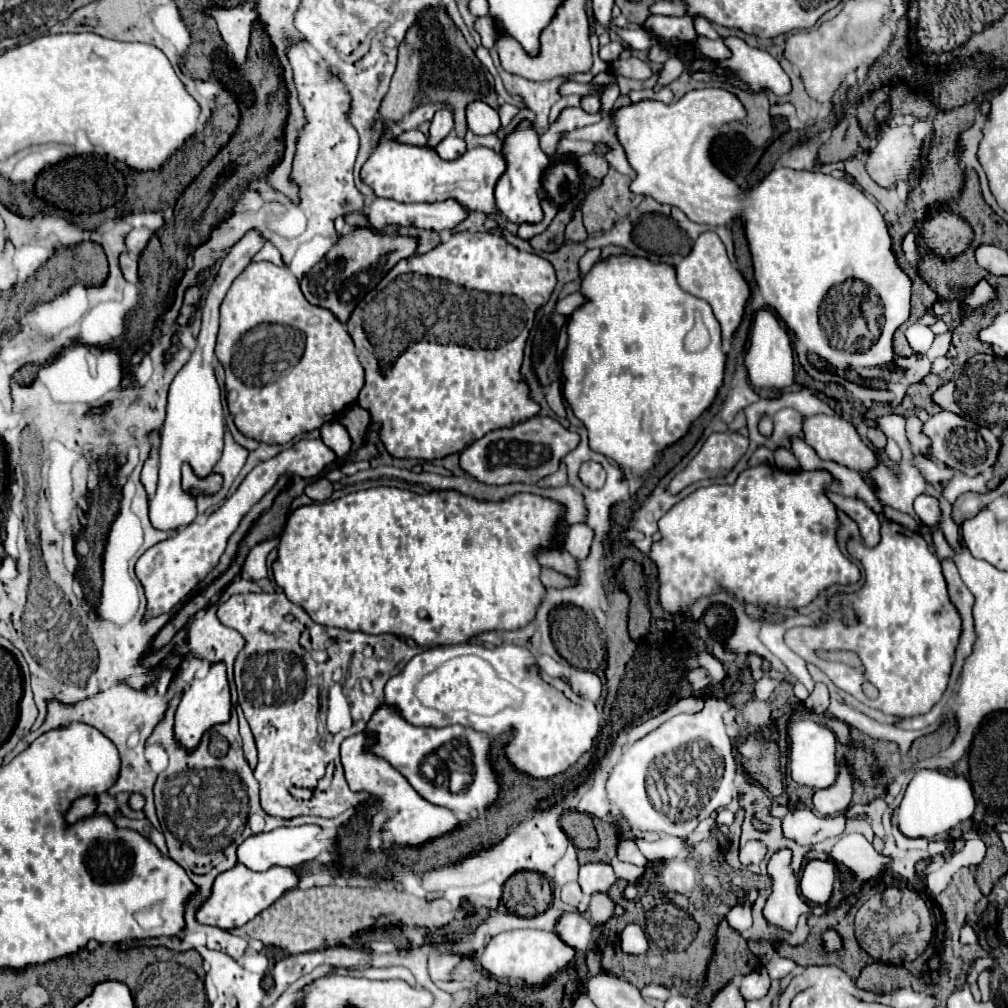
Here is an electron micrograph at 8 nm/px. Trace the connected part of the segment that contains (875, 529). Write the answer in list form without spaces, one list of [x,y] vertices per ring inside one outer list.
[[[826,492],[826,495],[840,510],[844,510],[846,514],[850,514],[858,526],[860,526],[860,534],[866,546],[876,546],[880,542],[880,521],[878,515],[875,514],[862,500],[856,498],[846,498],[840,494]]]

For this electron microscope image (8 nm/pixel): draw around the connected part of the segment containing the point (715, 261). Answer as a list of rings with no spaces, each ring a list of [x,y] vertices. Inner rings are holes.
[[[702,232],[694,242],[692,252],[686,258],[682,258],[682,262],[676,266],[676,272],[678,272],[678,284],[686,292],[706,300],[712,306],[716,320],[722,324],[722,338],[726,342],[730,342],[732,334],[736,332],[736,328],[742,320],[744,304],[750,296],[750,288],[744,282],[738,268],[734,264],[730,264],[728,256],[726,256],[726,248],[724,248],[722,240],[718,238],[718,234],[716,232]]]

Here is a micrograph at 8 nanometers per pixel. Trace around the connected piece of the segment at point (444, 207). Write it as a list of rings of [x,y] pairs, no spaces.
[[[374,198],[366,206],[368,224],[374,230],[384,230],[390,224],[416,226],[434,232],[452,230],[468,216],[456,200],[432,202],[432,204],[400,204],[388,198]]]

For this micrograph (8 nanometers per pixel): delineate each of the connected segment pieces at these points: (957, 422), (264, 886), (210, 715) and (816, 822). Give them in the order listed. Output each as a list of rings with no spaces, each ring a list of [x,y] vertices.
[[[940,410],[938,414],[930,416],[924,422],[922,432],[926,436],[930,436],[930,440],[932,440],[932,456],[942,460],[952,470],[958,470],[966,476],[982,474],[982,466],[986,462],[986,450],[988,450],[988,468],[996,466],[998,452],[1000,452],[1000,440],[990,430],[986,430],[986,428],[974,424],[974,422],[964,420],[964,418],[956,416],[954,412]]]
[[[236,864],[234,868],[220,872],[212,884],[210,896],[202,902],[202,906],[196,912],[196,920],[200,924],[210,924],[218,928],[234,928],[242,926],[248,920],[252,920],[258,912],[268,908],[276,898],[280,898],[286,890],[296,886],[296,876],[292,868],[280,868],[272,866],[266,872],[252,872],[246,866]]]
[[[216,664],[210,666],[210,672],[206,678],[196,678],[190,688],[184,692],[178,710],[176,710],[176,722],[174,722],[174,734],[176,740],[180,742],[180,746],[184,746],[186,750],[192,750],[204,732],[208,732],[214,724],[218,722],[226,722],[230,718],[230,702],[228,702],[228,694],[222,692],[226,690],[226,668]]]
[[[808,808],[792,810],[784,816],[784,834],[802,846],[814,846],[830,836],[838,836],[846,828],[846,816],[816,816]]]

